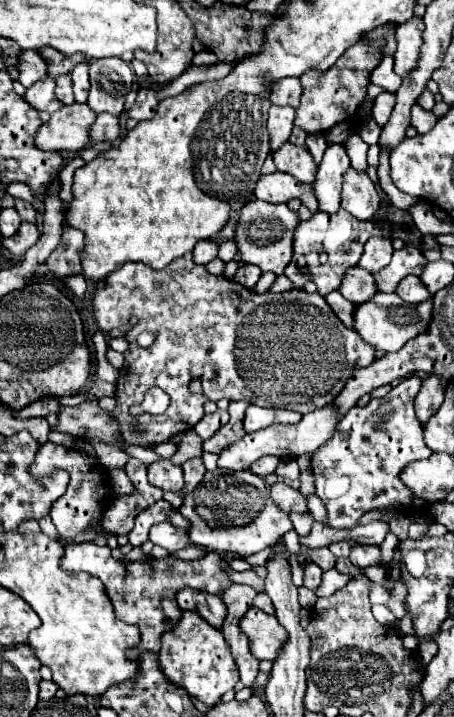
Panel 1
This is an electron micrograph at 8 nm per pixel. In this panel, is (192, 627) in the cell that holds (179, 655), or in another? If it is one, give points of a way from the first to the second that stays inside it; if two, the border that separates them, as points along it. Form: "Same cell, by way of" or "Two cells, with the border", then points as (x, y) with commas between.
Same cell, by way of (184, 656)

